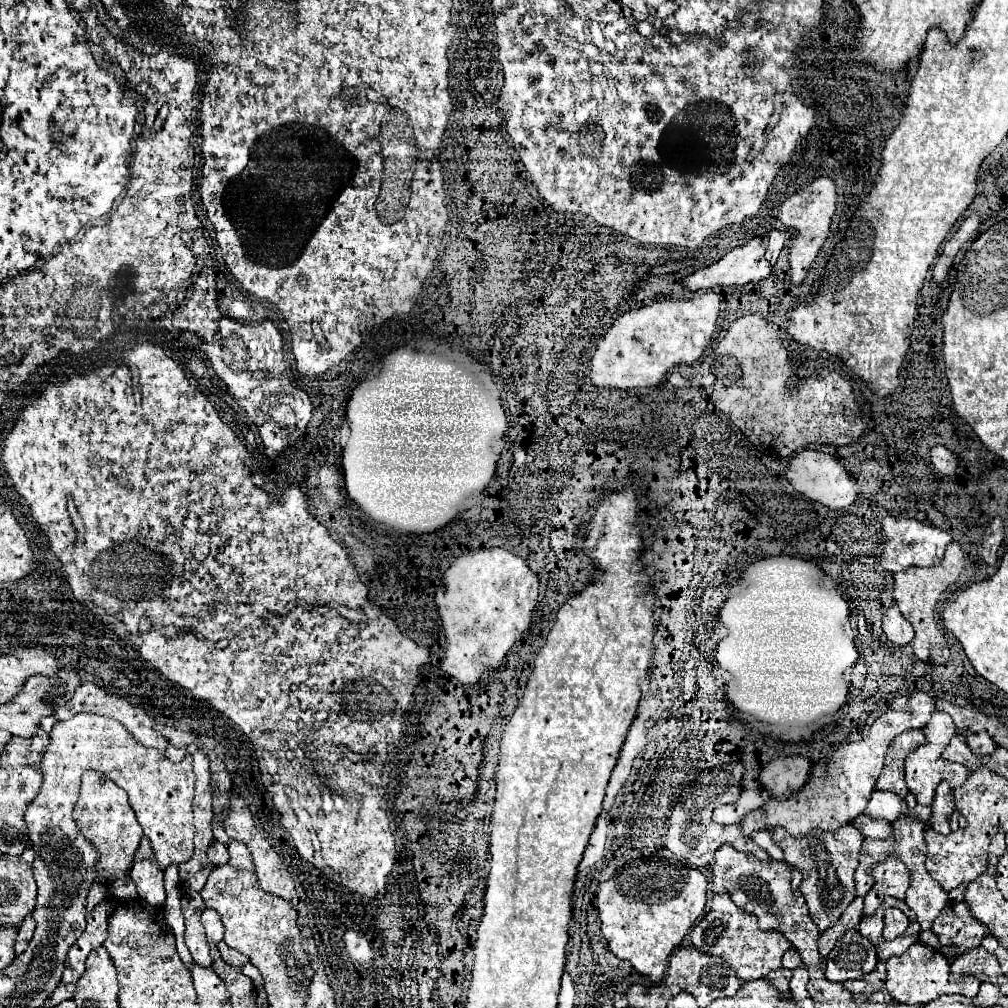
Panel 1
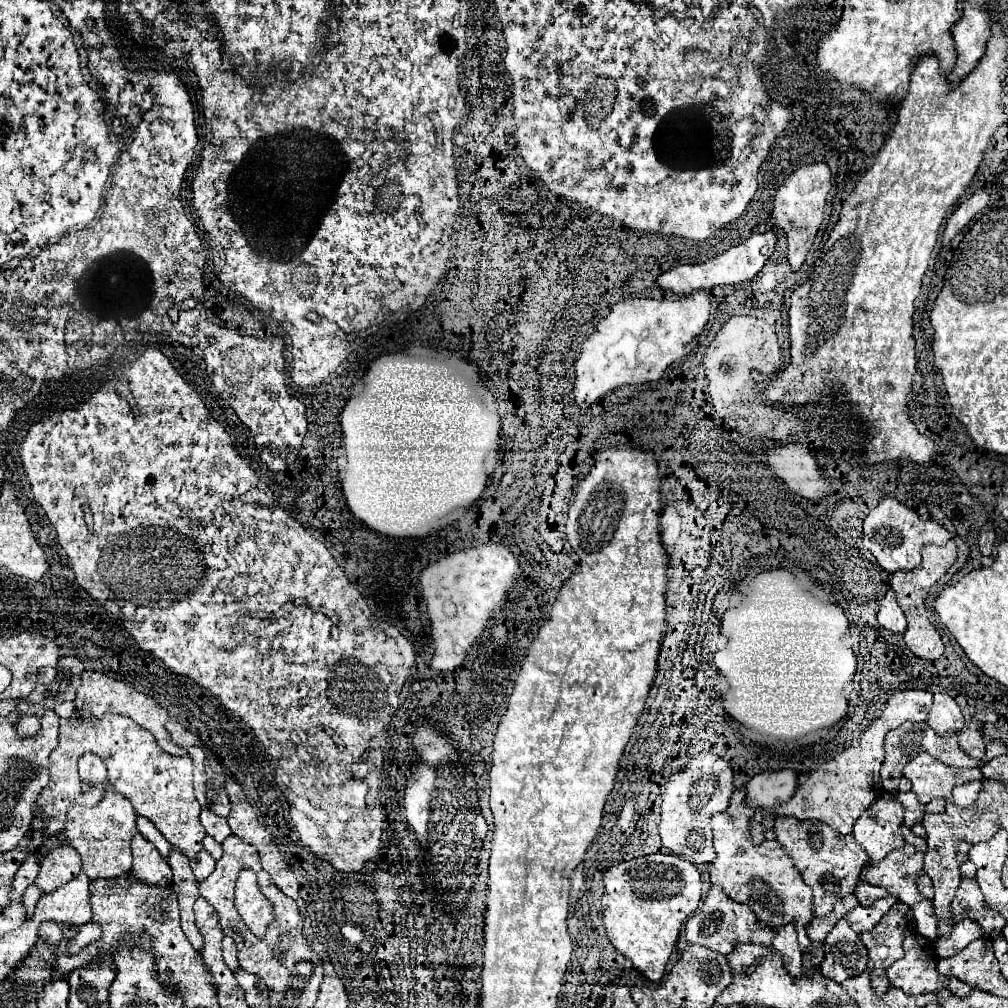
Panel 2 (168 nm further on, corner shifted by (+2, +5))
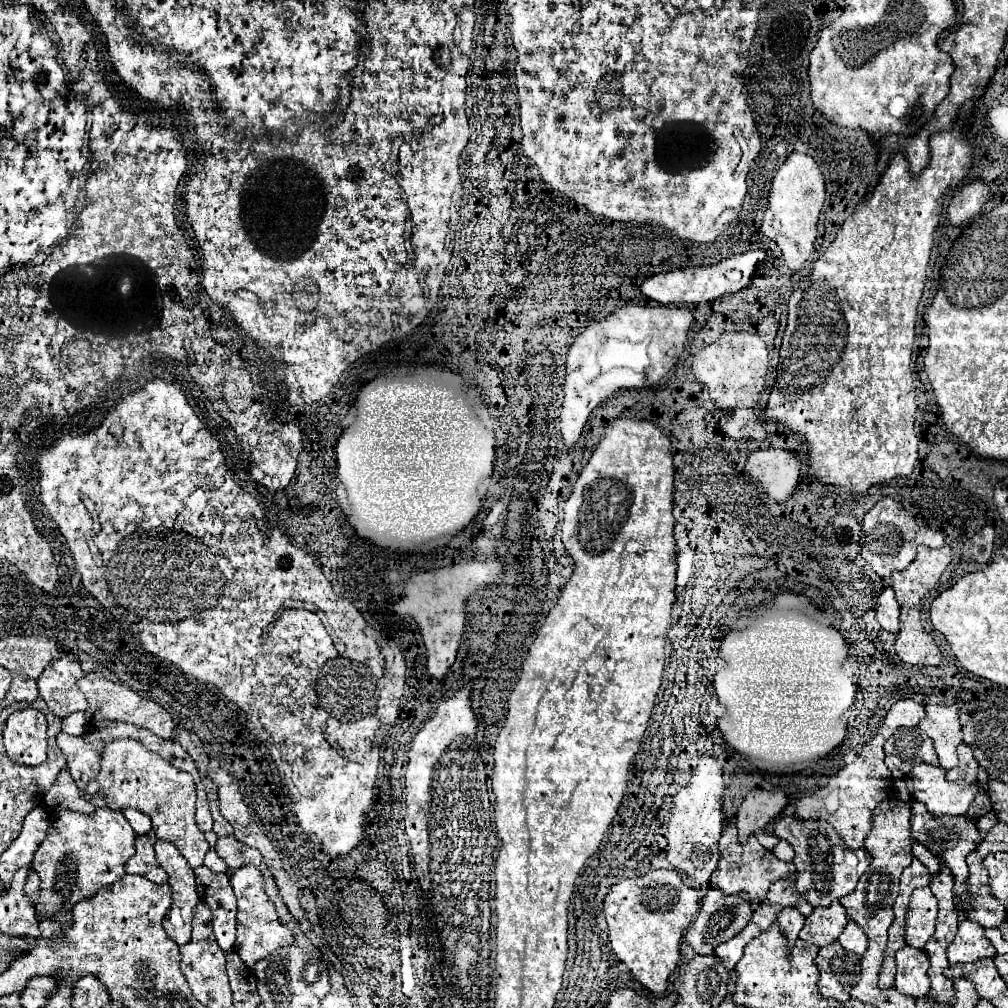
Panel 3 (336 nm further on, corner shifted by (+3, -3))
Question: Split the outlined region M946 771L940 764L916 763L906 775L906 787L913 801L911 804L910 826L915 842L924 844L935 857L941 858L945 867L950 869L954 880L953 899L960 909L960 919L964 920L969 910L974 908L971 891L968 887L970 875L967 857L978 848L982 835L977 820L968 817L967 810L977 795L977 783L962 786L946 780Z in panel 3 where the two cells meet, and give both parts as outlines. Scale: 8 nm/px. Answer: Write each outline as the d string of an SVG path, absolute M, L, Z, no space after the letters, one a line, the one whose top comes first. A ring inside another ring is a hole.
M916 763L906 775L912 799L925 805L932 815L965 815L977 795L977 783L962 786L946 780L940 764Z
M913 800L911 803L910 826L915 842L924 844L928 851L935 857L941 858L945 867L950 869L954 880L953 899L955 906L960 909L960 919L964 920L969 910L974 908L974 901L971 898L971 891L968 887L968 876L970 875L967 865L967 857L978 848L982 842L982 835L978 829L977 820L965 815L932 815L927 811L924 804Z

